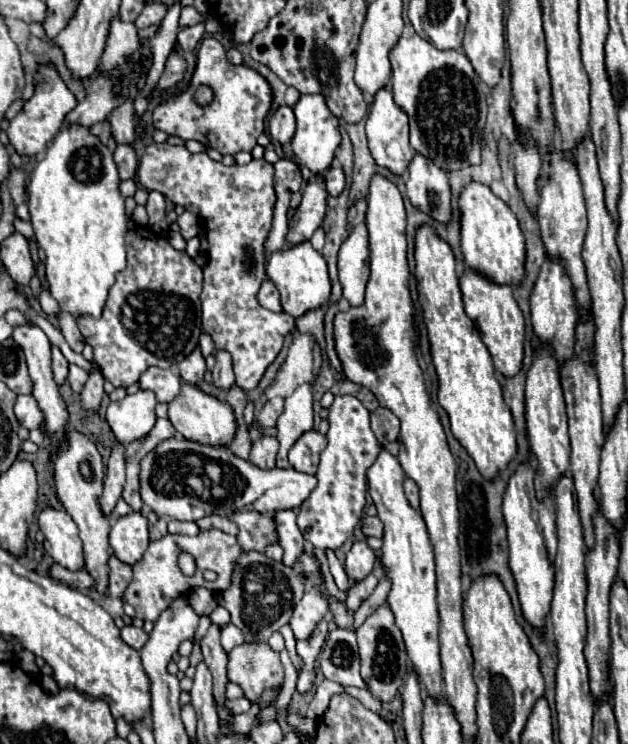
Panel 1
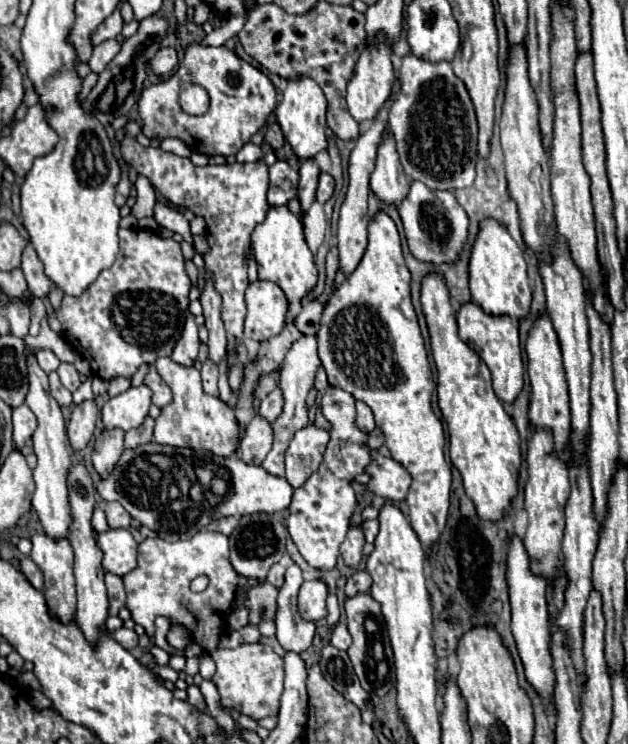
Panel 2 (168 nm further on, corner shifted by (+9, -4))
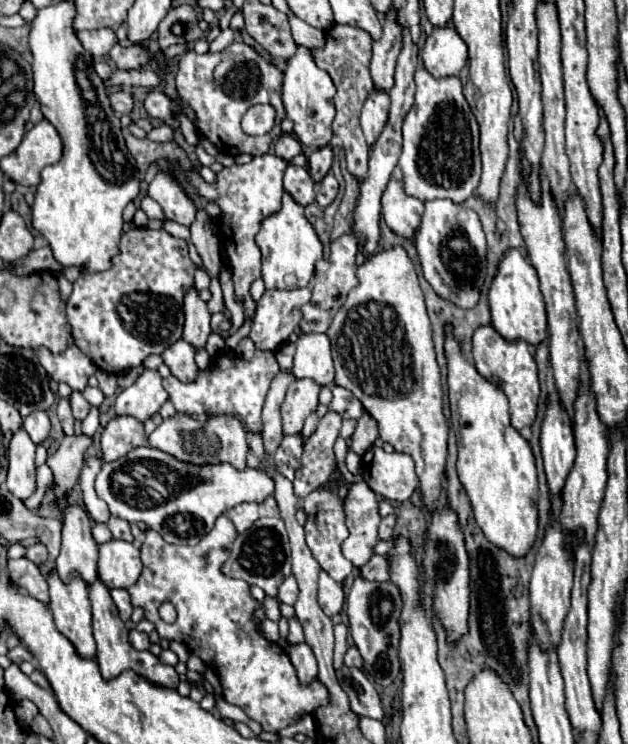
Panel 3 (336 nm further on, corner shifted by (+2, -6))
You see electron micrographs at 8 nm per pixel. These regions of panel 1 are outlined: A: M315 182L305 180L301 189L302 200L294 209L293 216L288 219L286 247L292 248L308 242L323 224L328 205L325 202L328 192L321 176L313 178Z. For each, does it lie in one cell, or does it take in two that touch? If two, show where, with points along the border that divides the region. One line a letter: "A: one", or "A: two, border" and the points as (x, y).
A: one

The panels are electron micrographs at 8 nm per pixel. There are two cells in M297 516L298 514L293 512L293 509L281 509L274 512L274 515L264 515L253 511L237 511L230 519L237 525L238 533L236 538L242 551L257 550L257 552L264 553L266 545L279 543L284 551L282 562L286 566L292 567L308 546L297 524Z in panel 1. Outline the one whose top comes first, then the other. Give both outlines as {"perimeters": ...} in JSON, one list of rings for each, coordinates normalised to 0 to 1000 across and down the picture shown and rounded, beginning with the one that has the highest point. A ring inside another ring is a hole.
{"perimeters":[[[[467,684],[441,685],[433,692],[443,730],[452,741],[449,755],[462,762],[490,734],[473,704],[473,694]]],[[[377,687],[366,698],[377,706],[376,723],[385,741],[409,739],[409,742],[420,743],[424,733],[443,730],[433,692]]]]}

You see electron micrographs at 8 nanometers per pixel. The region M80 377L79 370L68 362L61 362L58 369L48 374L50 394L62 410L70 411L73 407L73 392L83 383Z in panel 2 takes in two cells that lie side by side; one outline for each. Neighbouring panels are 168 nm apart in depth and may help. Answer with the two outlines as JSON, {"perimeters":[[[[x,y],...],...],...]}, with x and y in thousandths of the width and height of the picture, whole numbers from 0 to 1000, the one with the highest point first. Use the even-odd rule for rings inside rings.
{"perimeters":[[[[97,487],[88,499],[92,501],[97,516],[111,524],[111,528],[121,527],[121,523],[132,515],[132,511],[127,509],[129,501],[118,495],[116,488]]],[[[83,499],[76,503],[76,508],[80,530],[83,530],[86,536],[89,536],[89,540],[92,540],[92,544],[99,547],[99,551],[111,552],[113,547],[116,547],[116,528],[111,528],[111,524],[97,516],[89,499]]]]}

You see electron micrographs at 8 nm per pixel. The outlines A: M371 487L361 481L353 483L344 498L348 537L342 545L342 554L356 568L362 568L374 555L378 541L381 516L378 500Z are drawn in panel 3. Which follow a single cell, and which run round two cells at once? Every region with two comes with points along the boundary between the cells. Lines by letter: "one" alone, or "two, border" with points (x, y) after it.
A: one

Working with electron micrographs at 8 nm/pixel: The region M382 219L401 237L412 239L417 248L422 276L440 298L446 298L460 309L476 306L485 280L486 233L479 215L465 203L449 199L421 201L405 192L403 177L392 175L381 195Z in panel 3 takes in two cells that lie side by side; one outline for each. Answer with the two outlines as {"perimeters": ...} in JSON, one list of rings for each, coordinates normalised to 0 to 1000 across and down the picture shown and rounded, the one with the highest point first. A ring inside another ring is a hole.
{"perimeters":[[[[635,233],[624,235],[607,262],[608,294],[619,308],[648,321],[659,321],[675,285],[675,270],[651,263],[645,258],[642,238]]],[[[715,267],[675,270],[675,285],[666,309],[661,309],[659,328],[672,359],[672,371],[701,401],[710,401],[732,415],[758,411],[772,376],[774,313],[763,289],[740,273]]]]}

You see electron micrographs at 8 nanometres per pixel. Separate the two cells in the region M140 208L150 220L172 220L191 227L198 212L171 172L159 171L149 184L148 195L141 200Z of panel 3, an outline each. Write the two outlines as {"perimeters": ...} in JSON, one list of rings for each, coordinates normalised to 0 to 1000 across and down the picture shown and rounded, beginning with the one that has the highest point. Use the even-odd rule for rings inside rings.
{"perimeters":[[[[253,230],[237,247],[236,262],[256,277],[264,296],[304,305],[315,285],[272,231]]],[[[232,262],[231,266],[225,269],[223,280],[228,281],[228,286],[234,288],[239,296],[264,296],[256,277],[253,277],[252,272],[244,269],[237,262]]]]}

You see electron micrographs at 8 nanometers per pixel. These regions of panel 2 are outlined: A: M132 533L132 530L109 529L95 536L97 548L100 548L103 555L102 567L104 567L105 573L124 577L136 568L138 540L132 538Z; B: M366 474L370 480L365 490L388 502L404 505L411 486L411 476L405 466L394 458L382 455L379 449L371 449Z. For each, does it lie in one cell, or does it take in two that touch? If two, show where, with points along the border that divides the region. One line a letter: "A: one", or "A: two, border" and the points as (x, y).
A: one
B: one

